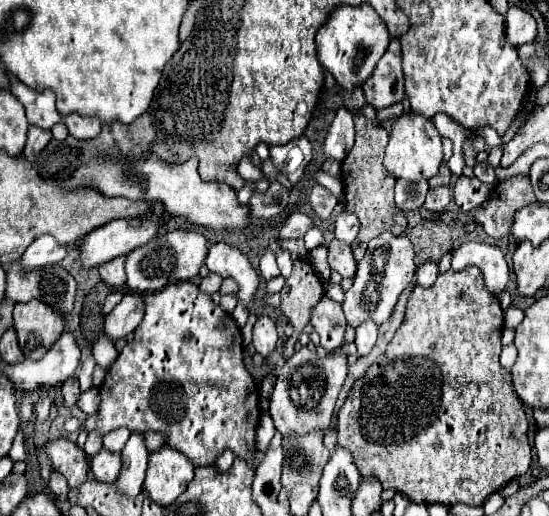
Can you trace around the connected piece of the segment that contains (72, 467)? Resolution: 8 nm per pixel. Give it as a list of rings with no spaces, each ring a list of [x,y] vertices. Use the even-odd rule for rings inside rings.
[[[56,438],[52,442],[46,442],[42,450],[48,456],[52,470],[66,476],[70,488],[78,488],[80,484],[86,482],[90,464],[88,464],[88,456],[76,442],[68,438]]]

